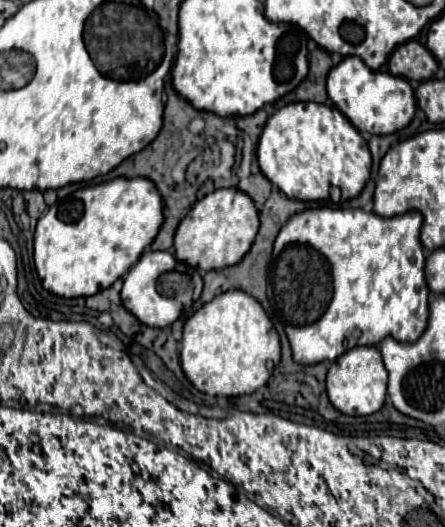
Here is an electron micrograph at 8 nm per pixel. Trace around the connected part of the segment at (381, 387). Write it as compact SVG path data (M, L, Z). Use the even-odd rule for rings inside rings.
M359 346L339 356L327 372L327 396L335 410L349 416L369 416L381 410L387 398L387 370L379 350L375 346Z

